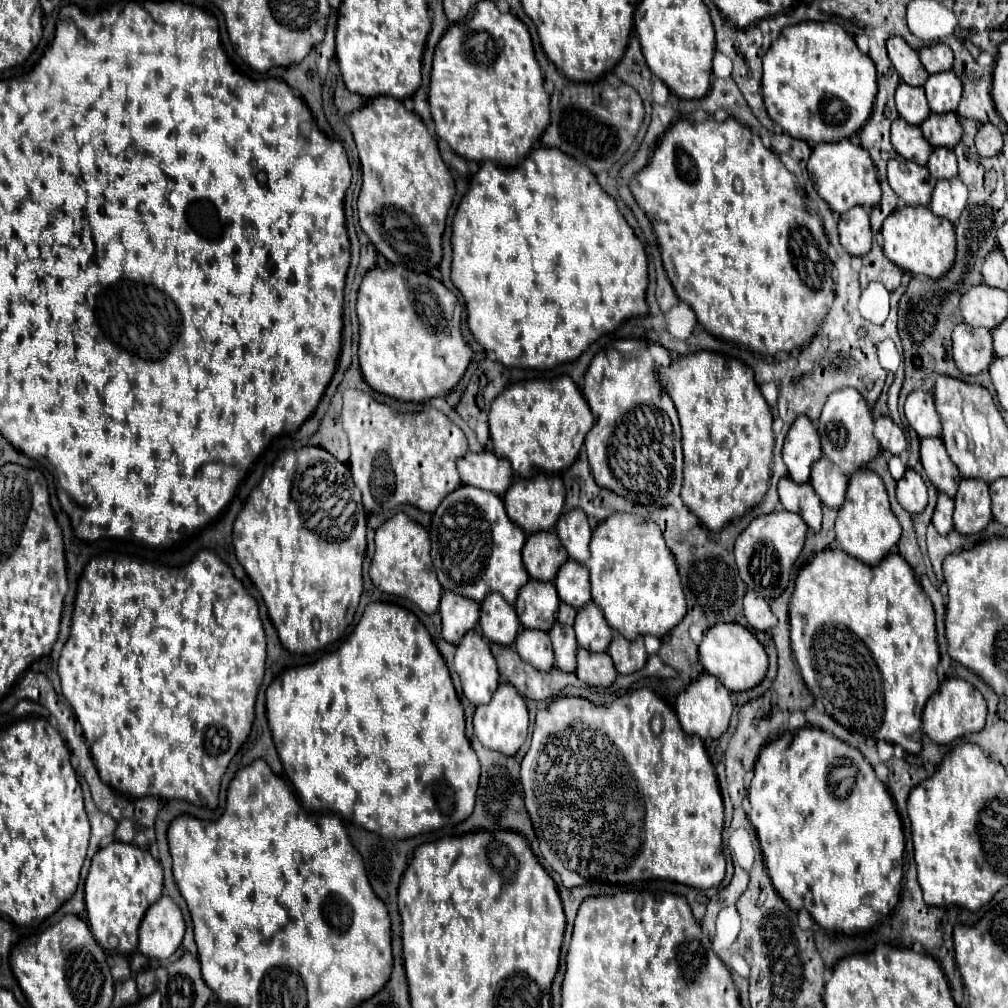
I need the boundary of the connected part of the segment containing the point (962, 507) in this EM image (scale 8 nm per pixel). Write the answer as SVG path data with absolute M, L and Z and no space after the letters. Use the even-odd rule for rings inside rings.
M962 478L954 504L954 530L964 536L982 532L992 520L990 494L984 480Z

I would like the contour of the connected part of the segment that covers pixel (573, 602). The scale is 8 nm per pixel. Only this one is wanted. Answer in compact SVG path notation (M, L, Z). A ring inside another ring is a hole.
M568 560L568 564L560 568L560 576L556 576L554 584L560 600L572 608L578 610L590 602L590 574L584 564Z

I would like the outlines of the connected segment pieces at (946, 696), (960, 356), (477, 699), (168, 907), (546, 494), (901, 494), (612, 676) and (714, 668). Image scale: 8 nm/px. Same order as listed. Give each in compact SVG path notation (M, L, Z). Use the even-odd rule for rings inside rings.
M944 680L940 684L940 690L930 696L924 708L922 716L922 728L930 736L932 742L944 746L952 740L968 734L968 732L980 732L986 726L986 700L984 696L966 680Z
M960 324L960 328L952 332L952 352L954 364L962 374L980 374L982 370L988 370L994 360L992 334L986 328Z
M478 630L468 632L468 636L460 640L454 656L454 668L460 676L466 698L476 706L488 704L500 682L500 674L490 646Z
M162 896L148 908L140 924L138 952L156 960L170 958L182 944L182 936L184 936L182 912L178 904L172 902L172 898Z
M534 476L532 480L516 480L512 488L508 488L504 496L504 506L508 512L508 518L514 524L520 524L528 534L532 532L542 532L542 530L552 530L564 510L564 482L560 476Z
M908 468L906 474L898 480L896 500L910 514L918 514L918 512L922 512L926 508L926 504L928 504L926 484L924 484L922 476L918 472L914 472L912 468Z
M578 648L578 668L576 676L594 688L608 688L616 682L616 668L608 654L594 654L584 648Z
M716 624L704 634L698 648L700 664L710 674L716 676L730 692L744 692L758 686L768 670L768 656L756 636L740 624Z

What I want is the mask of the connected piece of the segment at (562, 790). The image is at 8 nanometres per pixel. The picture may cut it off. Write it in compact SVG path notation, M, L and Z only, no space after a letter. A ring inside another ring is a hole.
M640 688L634 692L628 692L620 698L616 698L610 706L594 706L584 698L574 696L562 696L554 698L546 710L536 714L534 734L532 734L532 746L528 754L522 760L522 786L524 786L524 804L530 814L530 820L534 824L542 856L546 862L560 874L562 884L566 888L586 886L600 880L608 880L614 884L628 884L634 880L672 880L694 888L712 888L718 886L726 874L726 860L722 852L722 828L724 828L724 804L718 788L718 780L714 774L714 766L702 746L702 740L698 736L684 736L684 730L680 728L674 710L660 700L650 688ZM656 714L664 714L664 726L660 734L654 734L650 728L650 720Z

